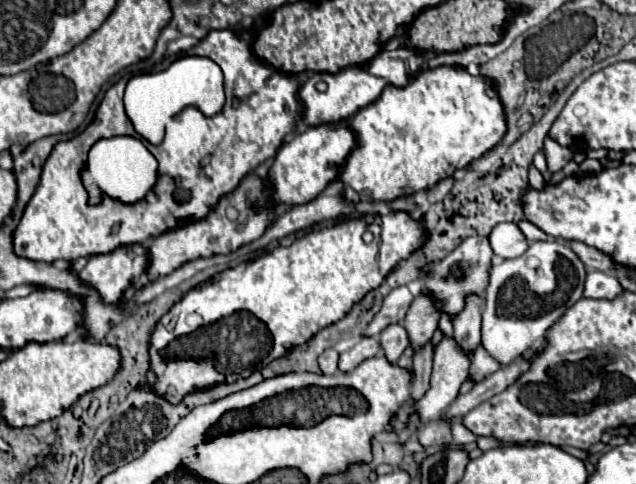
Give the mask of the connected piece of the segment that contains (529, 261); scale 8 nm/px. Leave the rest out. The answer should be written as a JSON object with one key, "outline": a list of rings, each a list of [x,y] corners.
{"outline":[[[555,239],[533,241],[523,255],[493,265],[483,307],[483,347],[501,365],[523,355],[545,337],[549,327],[563,317],[567,307],[573,307],[583,297],[585,275],[585,265],[575,251]]]}

